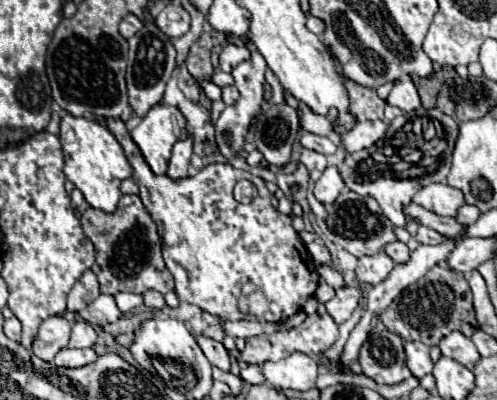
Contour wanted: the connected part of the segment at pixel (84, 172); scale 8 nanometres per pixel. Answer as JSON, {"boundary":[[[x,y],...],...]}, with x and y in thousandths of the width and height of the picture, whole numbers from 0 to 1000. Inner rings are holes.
{"boundary":[[[133,285],[121,305],[121,360],[133,390],[133,445],[169,485],[169,500],[185,520],[205,530],[229,530],[245,490],[241,460],[245,450],[266,440],[266,415],[258,410],[249,375],[225,340],[225,330],[197,310],[193,295],[153,295],[145,285]]]}

